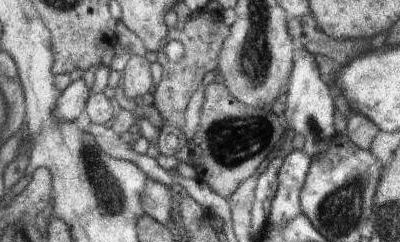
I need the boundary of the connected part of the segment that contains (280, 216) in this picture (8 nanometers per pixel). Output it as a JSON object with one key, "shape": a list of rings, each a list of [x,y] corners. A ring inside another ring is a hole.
{"shape":[[[292,150],[286,155],[279,169],[278,189],[272,199],[269,223],[280,225],[302,215],[300,195],[313,165],[311,157],[302,150]]]}

